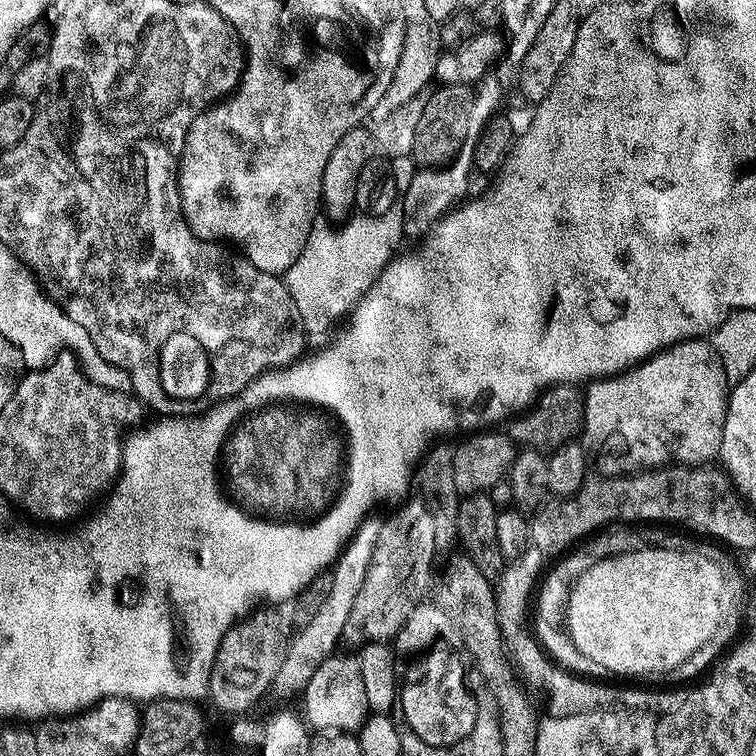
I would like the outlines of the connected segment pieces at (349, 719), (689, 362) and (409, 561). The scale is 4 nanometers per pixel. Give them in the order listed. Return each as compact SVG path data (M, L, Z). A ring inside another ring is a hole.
M333 654L314 670L314 678L304 685L302 693L304 699L304 712L302 716L313 729L329 732L359 733L360 727L370 715L366 702L366 689L362 683L362 670L360 661L355 655L339 656Z
M707 339L685 340L628 369L591 385L584 401L582 443L589 465L600 476L627 476L675 462L708 466L720 455L730 385L716 349Z
M417 498L410 501L397 516L390 517L374 539L372 557L362 578L362 588L350 606L343 639L356 639L360 646L369 642L391 641L407 622L408 613L414 607L412 591L416 588L416 575L431 566L435 552L432 512L423 499Z

